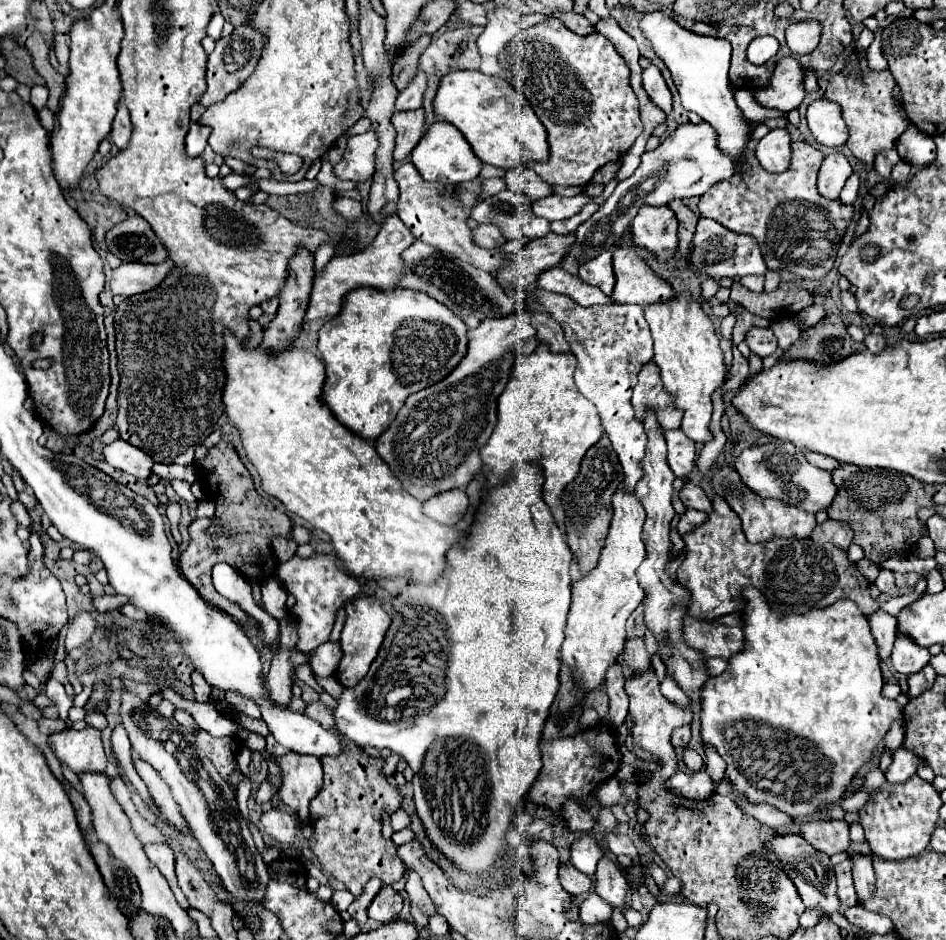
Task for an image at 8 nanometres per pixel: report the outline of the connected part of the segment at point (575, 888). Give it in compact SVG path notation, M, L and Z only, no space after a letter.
M564 861L560 863L560 869L558 869L558 877L560 877L560 885L570 891L574 897L588 891L592 887L592 879L580 871L576 871L576 867L570 863L570 861Z

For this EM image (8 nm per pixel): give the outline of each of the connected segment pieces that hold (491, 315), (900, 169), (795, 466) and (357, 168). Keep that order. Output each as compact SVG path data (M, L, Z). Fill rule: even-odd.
M416 241L412 247L408 247L402 253L406 271L400 279L400 285L416 291L424 291L442 305L446 305L452 313L456 313L460 319L474 315L480 321L486 319L498 319L506 315L514 315L524 311L524 303L516 297L510 297L504 293L504 289L498 285L498 281L486 273L480 271L468 263L462 263L454 255L448 255L446 251L438 251L436 247L430 247L422 241Z
M898 161L894 167L892 167L892 175L890 179L894 183L906 183L910 179L910 165L906 161Z
M768 443L760 447L748 447L738 455L734 467L740 473L742 481L760 497L774 497L810 513L828 509L836 495L832 475L824 469L810 465L804 457L804 451L792 447L792 443Z
M372 129L362 135L350 137L344 157L334 165L334 175L338 179L364 183L374 175L376 147L378 147L378 139Z

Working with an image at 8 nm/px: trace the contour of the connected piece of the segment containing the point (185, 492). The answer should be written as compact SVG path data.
M174 479L172 481L167 481L167 480L165 481L172 484L172 487L179 498L185 500L187 503L198 502L198 500L191 493L191 490L190 490L191 485L187 483L186 481L182 481L179 479Z

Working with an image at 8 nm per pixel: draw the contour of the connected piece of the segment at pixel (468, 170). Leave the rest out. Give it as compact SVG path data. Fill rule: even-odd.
M436 121L428 127L428 131L422 135L420 143L412 151L412 163L426 181L440 181L450 185L472 181L482 169L482 161L474 155L470 143L454 125L446 121Z

